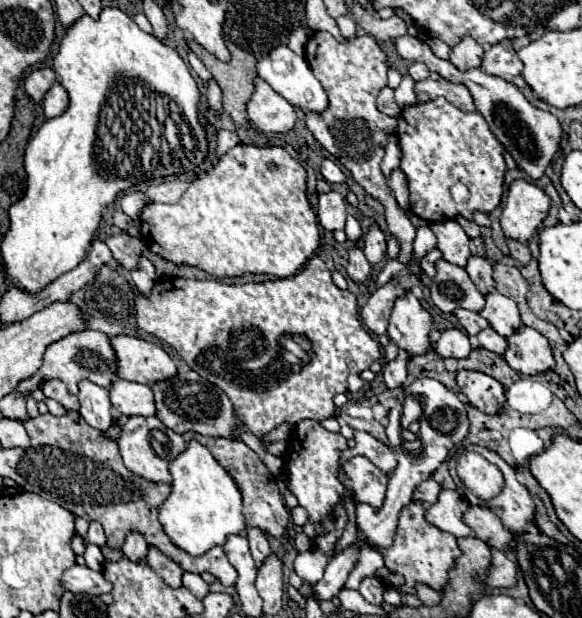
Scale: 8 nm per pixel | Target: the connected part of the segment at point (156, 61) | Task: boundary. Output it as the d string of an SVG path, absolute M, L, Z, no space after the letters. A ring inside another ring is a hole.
M106 6L102 8L100 12L100 18L94 20L90 18L88 14L84 14L82 18L78 18L72 26L66 28L64 32L64 38L60 40L60 46L58 46L58 52L54 54L54 74L60 78L60 84L66 88L68 96L70 96L70 104L66 108L64 114L56 116L56 118L50 118L46 120L38 132L34 134L34 138L30 138L28 146L26 146L26 154L24 154L24 168L26 168L26 174L28 174L28 188L26 188L26 194L22 200L18 200L16 204L10 206L8 210L8 216L10 216L10 228L8 228L8 234L4 236L2 240L2 264L4 264L4 270L6 270L6 276L4 276L4 282L6 284L16 284L20 290L28 292L28 294L36 294L40 292L42 288L46 288L50 282L54 282L58 276L62 276L64 272L76 268L86 252L88 252L88 246L92 242L92 234L96 232L98 224L100 224L100 218L102 218L102 208L110 206L114 200L116 200L116 194L140 184L140 182L146 182L150 178L160 178L160 176L170 176L170 174L182 174L182 172L192 172L198 168L198 164L202 162L204 154L206 154L206 138L204 138L204 128L198 124L198 114L196 114L196 104L200 100L200 90L198 90L198 84L196 80L192 78L188 66L184 64L184 60L178 56L178 52L170 46L166 46L162 40L158 40L156 36L152 34L146 34L142 32L136 22L124 14L120 8L116 6ZM152 94L158 94L158 96L168 96L170 100L174 100L184 116L184 120L190 124L190 130L192 130L192 138L194 138L194 150L192 152L182 152L180 156L170 156L170 152L160 152L160 148L154 146L154 138L156 138L156 132L152 130L152 124L150 124L150 96Z

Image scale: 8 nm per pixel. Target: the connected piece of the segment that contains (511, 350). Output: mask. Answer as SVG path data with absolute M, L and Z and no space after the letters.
M522 326L506 340L508 348L502 356L512 370L520 374L538 374L554 368L554 358L550 356L550 344L540 332Z

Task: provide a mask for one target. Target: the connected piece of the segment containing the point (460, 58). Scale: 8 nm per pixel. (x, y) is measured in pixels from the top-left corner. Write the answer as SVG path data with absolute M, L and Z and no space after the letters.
M464 36L450 52L450 62L458 68L458 70L470 70L470 68L480 68L480 62L482 62L482 46L470 38L470 36Z

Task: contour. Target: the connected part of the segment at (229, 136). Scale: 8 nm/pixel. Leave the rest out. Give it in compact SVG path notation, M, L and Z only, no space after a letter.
M220 130L217 136L216 155L212 159L212 166L217 163L219 159L230 149L240 143L240 139L236 132L227 130Z

